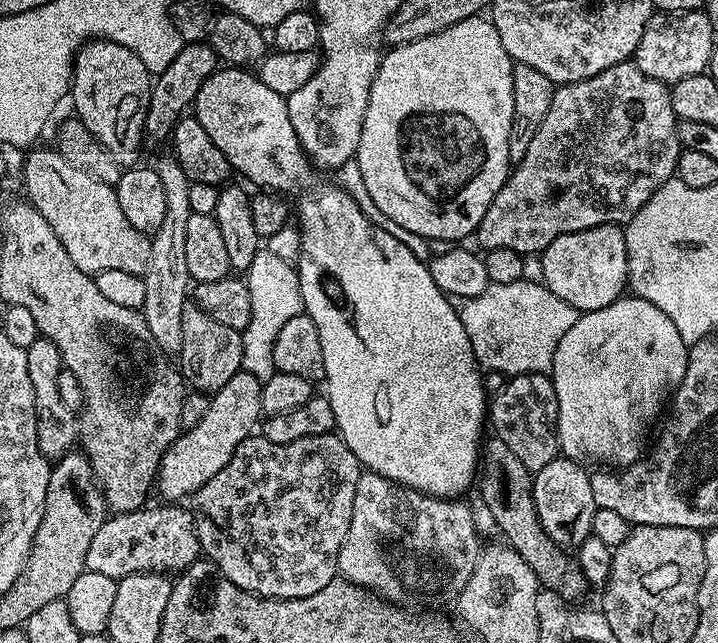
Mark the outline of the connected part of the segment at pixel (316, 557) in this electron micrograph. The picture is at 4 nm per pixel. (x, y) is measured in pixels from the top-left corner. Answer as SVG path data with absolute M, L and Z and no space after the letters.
M314 394L302 406L286 410L286 414L267 417L262 424L265 437L246 437L234 450L230 462L194 493L201 553L234 586L270 600L297 600L318 594L322 586L337 579L340 551L342 542L346 542L346 530L350 530L354 490L362 465L350 446L333 431L335 426L327 395Z

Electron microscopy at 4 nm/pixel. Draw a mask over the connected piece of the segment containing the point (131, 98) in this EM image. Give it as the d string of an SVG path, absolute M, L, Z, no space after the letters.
M89 40L84 43L76 53L76 62L72 70L72 83L70 85L70 101L76 107L75 119L84 123L86 130L110 150L114 162L121 166L132 166L137 163L140 156L140 148L144 144L144 123L146 122L146 110L150 106L152 86L154 83L153 73L148 71L147 66L134 54L134 50L126 50L126 46L118 46L109 40Z

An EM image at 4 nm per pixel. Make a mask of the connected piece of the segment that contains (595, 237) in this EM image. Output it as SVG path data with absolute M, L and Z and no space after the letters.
M603 224L570 234L562 234L546 246L540 260L542 282L562 302L576 308L577 313L602 310L610 302L625 295L628 283L628 255L624 230L618 224Z

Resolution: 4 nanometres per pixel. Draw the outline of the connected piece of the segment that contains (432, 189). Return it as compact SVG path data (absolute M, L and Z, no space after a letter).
M483 15L466 18L438 34L430 34L414 42L389 47L383 53L378 70L374 74L374 82L370 86L370 102L366 102L366 118L362 118L362 138L358 138L358 150L354 163L358 166L358 170L362 170L362 178L366 181L366 190L370 198L374 198L374 206L378 206L378 210L382 210L386 218L394 218L398 226L418 234L423 240L429 242L435 242L435 240L459 242L464 235L475 233L490 202L494 202L494 194L498 194L510 171L508 139L514 118L513 67L513 58L510 54L506 54L506 46L502 46L502 38L498 38L498 30L493 26L491 19Z

